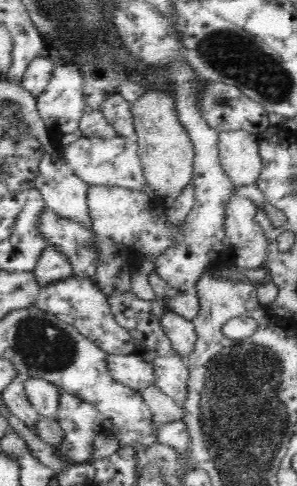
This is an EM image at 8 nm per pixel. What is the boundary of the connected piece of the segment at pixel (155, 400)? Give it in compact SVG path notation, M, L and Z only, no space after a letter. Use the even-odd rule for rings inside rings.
M158 386L146 387L141 394L151 411L155 427L162 427L162 425L174 421L182 421L183 409Z

